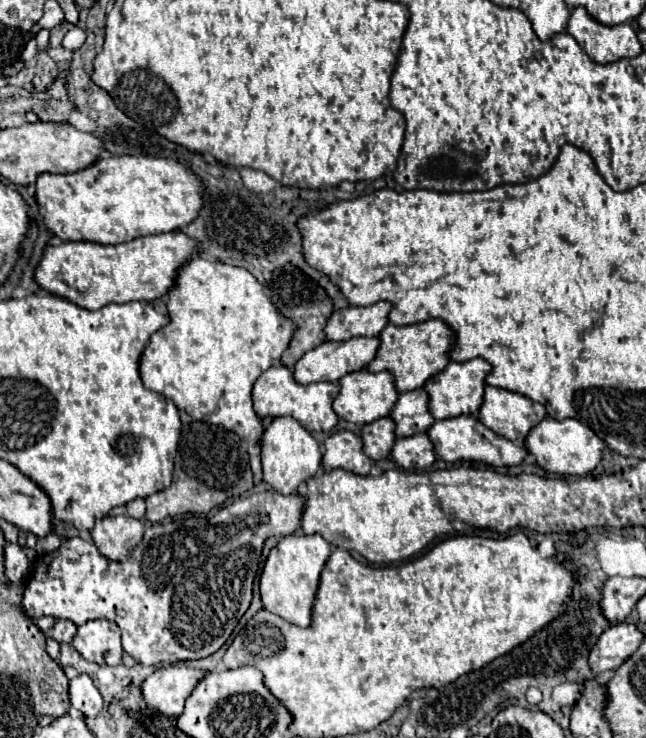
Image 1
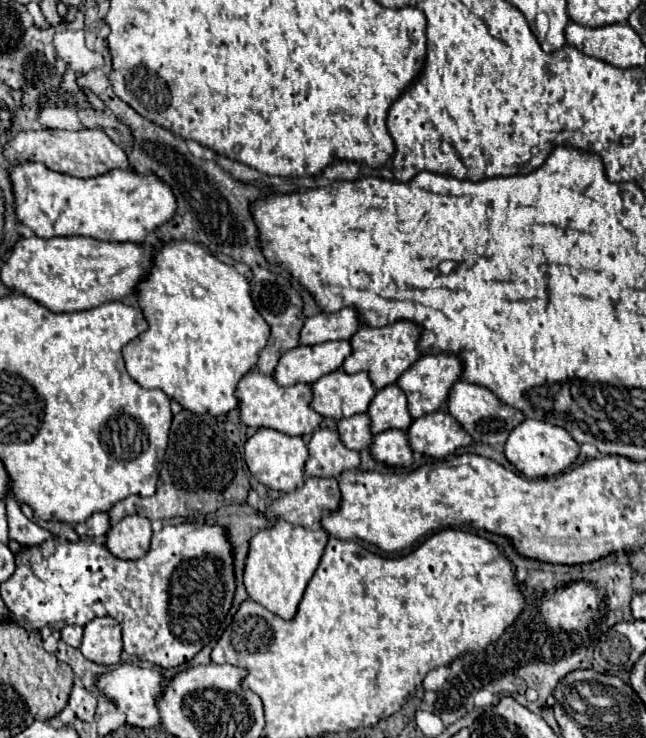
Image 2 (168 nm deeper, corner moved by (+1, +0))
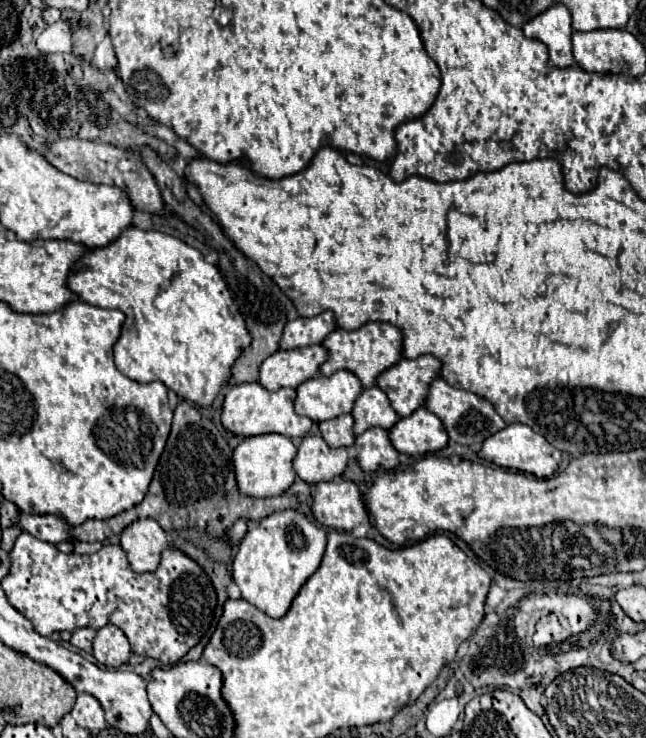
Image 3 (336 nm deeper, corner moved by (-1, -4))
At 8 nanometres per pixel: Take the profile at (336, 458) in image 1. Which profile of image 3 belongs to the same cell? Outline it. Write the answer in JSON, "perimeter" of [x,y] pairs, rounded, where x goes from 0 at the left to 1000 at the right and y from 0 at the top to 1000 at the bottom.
{"perimeter":[[[472,591],[454,623],[460,645],[478,656],[519,650],[537,637],[537,607],[512,607],[497,591]]]}

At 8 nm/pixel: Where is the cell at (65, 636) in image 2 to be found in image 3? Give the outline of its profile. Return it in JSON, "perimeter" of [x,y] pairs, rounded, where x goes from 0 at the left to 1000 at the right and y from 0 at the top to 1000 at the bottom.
{"perimeter":[[[122,851],[110,859],[110,873],[122,881],[132,881],[132,883],[141,883],[141,870],[147,864],[147,854],[144,851]]]}

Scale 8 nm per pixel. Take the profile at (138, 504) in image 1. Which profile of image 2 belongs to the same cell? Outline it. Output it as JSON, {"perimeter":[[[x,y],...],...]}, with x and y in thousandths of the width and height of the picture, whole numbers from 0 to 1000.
{"perimeter":[[[166,694],[144,696],[144,699],[135,702],[128,710],[116,710],[116,721],[119,721],[125,729],[163,726],[166,718],[169,718],[169,699],[166,699]]]}

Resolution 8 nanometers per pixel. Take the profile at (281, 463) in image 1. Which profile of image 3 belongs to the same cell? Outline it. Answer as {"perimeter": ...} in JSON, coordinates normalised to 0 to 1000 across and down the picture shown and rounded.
{"perimeter":[[[407,588],[379,593],[361,612],[361,629],[367,640],[367,656],[382,672],[432,672],[444,667],[457,653],[454,623],[460,618],[460,604],[435,588]]]}

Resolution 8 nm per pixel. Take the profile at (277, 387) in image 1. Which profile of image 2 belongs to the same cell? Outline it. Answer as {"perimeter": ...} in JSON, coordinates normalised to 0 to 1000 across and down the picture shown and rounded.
{"perimeter":[[[389,501],[382,504],[382,509],[370,515],[364,537],[370,542],[370,550],[367,550],[370,566],[379,577],[389,577],[389,580],[423,580],[447,591],[469,591],[469,588],[481,588],[497,572],[497,561],[491,561],[478,550],[485,539],[478,520],[457,520],[457,523],[438,526],[438,523],[429,523],[423,509],[410,509],[410,507],[401,507],[398,501]]]}

